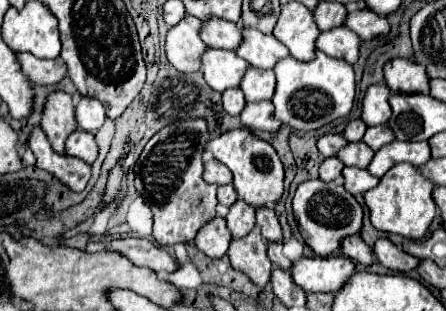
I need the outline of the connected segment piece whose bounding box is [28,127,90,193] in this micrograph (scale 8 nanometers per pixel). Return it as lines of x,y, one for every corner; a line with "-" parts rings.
34,127
28,147
36,155
36,167
40,167
40,169
48,171
50,175
54,175
56,179
60,179
60,183
64,183
74,193
80,193
86,189
86,185
90,181
90,165
80,161
78,157
70,157
70,155
62,157
62,155
54,153
48,137
44,135
44,131
40,127

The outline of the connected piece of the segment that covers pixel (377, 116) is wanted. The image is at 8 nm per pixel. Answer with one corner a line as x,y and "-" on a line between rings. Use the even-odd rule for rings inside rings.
370,85
362,101
362,121
366,125
382,125
390,119
390,89
386,85

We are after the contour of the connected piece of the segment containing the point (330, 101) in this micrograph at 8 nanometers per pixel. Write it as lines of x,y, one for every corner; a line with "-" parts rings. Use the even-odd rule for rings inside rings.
316,51
316,57
308,63
296,61
294,57
284,57
274,65
274,73
276,93
272,103
276,107
276,117
294,131
318,129
342,115
348,115
354,105
356,81
352,65
336,57
326,57
322,51

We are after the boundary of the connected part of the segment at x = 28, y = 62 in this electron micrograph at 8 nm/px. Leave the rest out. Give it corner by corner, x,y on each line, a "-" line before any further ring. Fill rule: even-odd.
18,53
24,75
38,85
58,85
66,75
66,65
56,65
50,59
38,59
30,53

